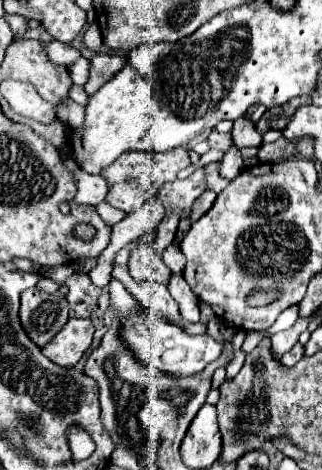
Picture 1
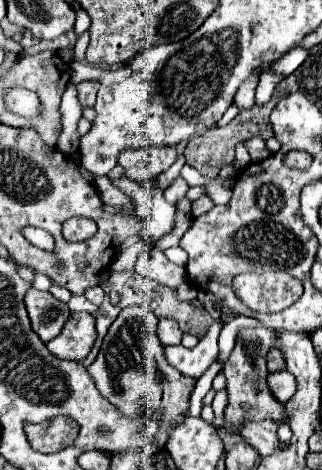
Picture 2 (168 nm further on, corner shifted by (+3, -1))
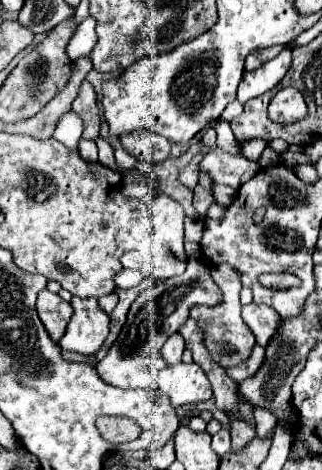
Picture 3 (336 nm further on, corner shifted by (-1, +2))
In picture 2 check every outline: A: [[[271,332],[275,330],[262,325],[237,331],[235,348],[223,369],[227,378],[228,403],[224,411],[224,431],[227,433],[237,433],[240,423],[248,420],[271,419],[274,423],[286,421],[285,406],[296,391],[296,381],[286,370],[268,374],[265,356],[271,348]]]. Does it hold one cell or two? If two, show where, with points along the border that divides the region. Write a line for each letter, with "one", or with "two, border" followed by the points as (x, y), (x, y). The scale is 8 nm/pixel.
A: two, border (269, 374), (266, 377), (266, 381), (270, 393), (284, 406)

